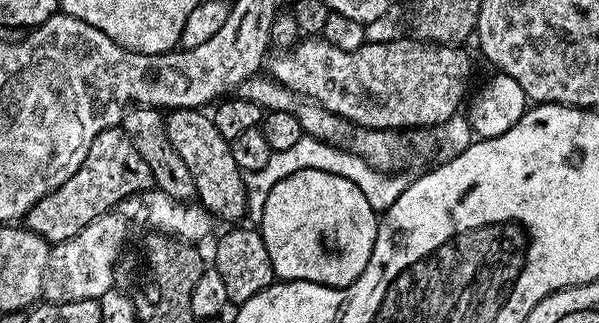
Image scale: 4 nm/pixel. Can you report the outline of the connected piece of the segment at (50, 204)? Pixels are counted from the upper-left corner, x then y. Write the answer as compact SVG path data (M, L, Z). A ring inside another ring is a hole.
M123 127L107 128L94 138L94 142L90 146L90 154L84 165L73 176L66 178L66 182L62 182L62 186L58 186L58 190L46 194L46 198L39 200L29 210L26 217L26 227L48 241L49 245L64 244L70 238L78 235L86 226L90 226L90 222L94 222L94 218L110 211L115 204L129 199L135 192L147 192L152 187L150 166L146 166L146 158L142 158L142 154L138 154L138 150L134 148L134 142L130 142Z

